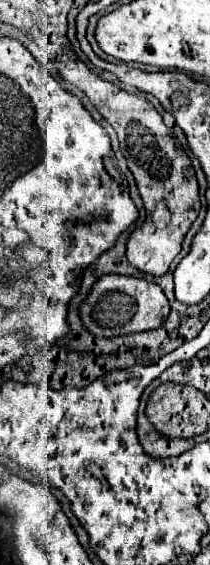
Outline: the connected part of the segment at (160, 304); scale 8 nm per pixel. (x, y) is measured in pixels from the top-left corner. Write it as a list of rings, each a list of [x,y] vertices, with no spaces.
[[[126,275],[100,277],[80,307],[84,327],[96,337],[116,337],[156,329],[164,323],[168,315],[170,315],[170,303],[160,285]]]

